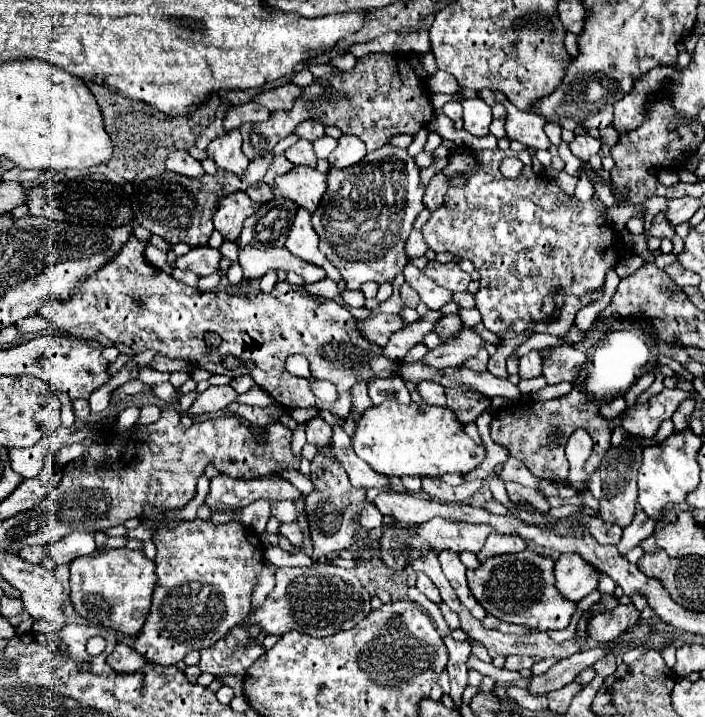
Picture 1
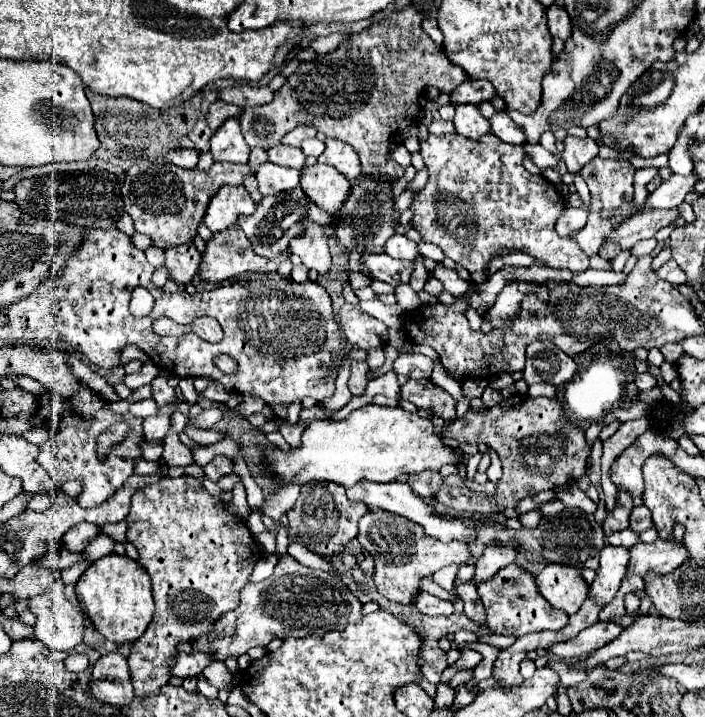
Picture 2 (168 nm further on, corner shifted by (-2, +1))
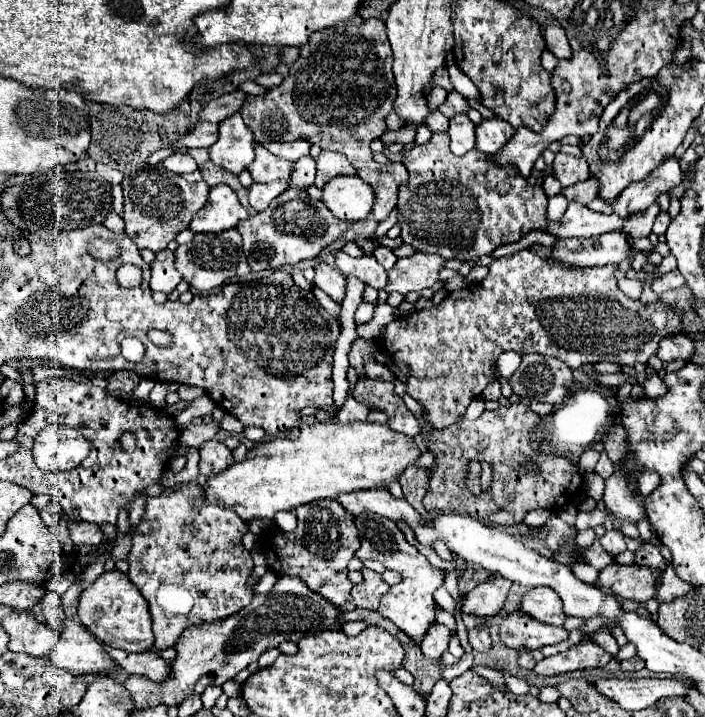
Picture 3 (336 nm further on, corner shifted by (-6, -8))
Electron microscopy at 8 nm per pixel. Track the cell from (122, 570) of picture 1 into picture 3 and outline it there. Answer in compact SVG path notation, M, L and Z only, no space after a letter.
M120 571L102 573L80 595L78 617L92 631L92 635L98 641L102 641L104 645L132 651L132 653L148 651L154 645L152 617L148 611L148 601L142 597L142 593L136 589L136 585L132 585L132 581Z

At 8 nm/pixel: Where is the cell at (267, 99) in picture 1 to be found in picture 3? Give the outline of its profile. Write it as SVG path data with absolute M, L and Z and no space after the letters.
M236 89L236 91L232 91L232 93L226 93L226 95L218 97L218 99L208 101L208 103L202 107L202 111L200 111L198 117L200 117L200 121L208 121L208 123L224 121L226 117L234 115L236 111L240 111L244 99L246 99L246 93L240 91L240 89Z

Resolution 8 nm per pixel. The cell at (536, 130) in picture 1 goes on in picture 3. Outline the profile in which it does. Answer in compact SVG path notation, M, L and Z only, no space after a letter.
M500 117L484 119L480 125L476 125L476 149L482 153L496 153L506 145L512 133L514 133L514 127L502 121Z

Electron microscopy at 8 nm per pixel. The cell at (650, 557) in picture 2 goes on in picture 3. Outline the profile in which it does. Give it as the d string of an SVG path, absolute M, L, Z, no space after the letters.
M610 565L598 573L596 587L602 593L612 595L616 599L632 599L632 601L648 601L656 593L658 573L642 565Z

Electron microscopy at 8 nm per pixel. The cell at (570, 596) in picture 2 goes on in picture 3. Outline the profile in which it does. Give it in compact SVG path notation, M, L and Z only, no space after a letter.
M546 587L530 589L520 601L520 611L546 625L562 625L566 619L560 597L556 595L556 591Z

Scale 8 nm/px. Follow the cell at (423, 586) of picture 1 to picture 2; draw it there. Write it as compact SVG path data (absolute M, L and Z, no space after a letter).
M420 592L420 596L416 596L416 608L426 616L450 616L454 612L452 602L428 592Z

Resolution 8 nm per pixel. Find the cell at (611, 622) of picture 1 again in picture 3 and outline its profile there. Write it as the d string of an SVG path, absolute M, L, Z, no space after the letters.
M590 641L590 643L578 643L564 653L538 661L532 671L538 675L562 675L588 667L604 667L610 659L612 655L608 655L604 649L600 649Z

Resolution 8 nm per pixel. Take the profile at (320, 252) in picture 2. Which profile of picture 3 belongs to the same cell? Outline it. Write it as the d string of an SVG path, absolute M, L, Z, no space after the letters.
M318 263L314 269L316 269L314 285L318 289L322 289L324 293L328 293L332 301L342 303L342 299L346 295L346 283L348 283L346 275L340 273L336 267L330 267L326 263Z

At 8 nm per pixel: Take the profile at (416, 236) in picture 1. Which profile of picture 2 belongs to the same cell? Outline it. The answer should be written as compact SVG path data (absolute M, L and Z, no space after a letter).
M402 234L392 236L392 238L386 242L384 252L386 252L388 256L404 258L404 260L414 260L414 258L420 254L418 244L416 244L416 242L412 242L412 240L408 240L408 238L406 238L406 236L402 236Z

